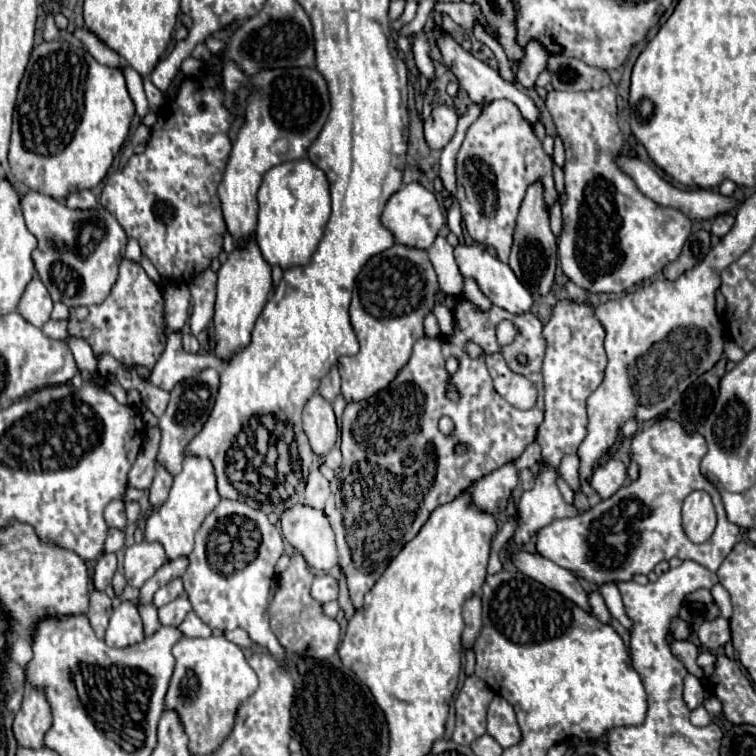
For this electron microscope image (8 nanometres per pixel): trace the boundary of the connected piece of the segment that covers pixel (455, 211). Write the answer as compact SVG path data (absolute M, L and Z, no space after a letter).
M455 198L451 200L451 206L449 206L449 210L447 210L447 224L449 224L451 232L457 234L457 236L459 236L459 242L463 244L463 234L461 234L461 210L459 210Z

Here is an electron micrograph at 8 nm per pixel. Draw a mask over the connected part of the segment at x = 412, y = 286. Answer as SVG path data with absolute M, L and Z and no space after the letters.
M395 244L363 266L355 280L349 308L351 326L361 350L355 356L339 358L341 394L347 402L371 398L407 364L415 340L423 336L423 320L435 308L437 292L441 292L441 288L427 250Z

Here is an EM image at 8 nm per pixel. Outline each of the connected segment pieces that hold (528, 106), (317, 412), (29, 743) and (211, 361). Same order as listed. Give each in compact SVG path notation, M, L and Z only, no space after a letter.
M439 30L439 36L437 36L437 48L441 50L441 56L443 56L443 62L445 62L445 66L457 76L457 80L459 80L459 84L463 86L463 90L469 94L469 98L471 100L483 100L483 106L487 106L491 100L497 100L497 98L507 98L507 100L511 100L519 110L521 110L521 114L531 122L531 124L535 124L537 120L541 120L541 114L539 114L539 108L535 106L535 102L521 90L521 88L517 88L515 84L511 84L511 82L505 82L501 76L499 76L499 72L497 70L493 70L491 66L487 66L485 62L481 62L481 60L477 60L471 52L465 52L455 40L453 40L453 36L451 34L447 34L447 32L443 32L443 30Z
M315 394L303 410L303 430L317 456L325 456L337 442L337 421L331 402Z
M41 688L25 692L21 710L13 720L13 734L23 748L43 748L43 736L51 728L51 708Z
M173 332L167 338L167 348L155 368L151 370L151 384L161 390L171 390L181 380L197 376L205 368L221 370L223 362L213 354L189 354L181 346L181 332Z

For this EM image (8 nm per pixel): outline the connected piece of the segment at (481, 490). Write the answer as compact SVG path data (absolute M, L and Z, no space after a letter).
M505 464L497 468L493 474L483 476L469 488L473 506L479 510L497 514L501 508L507 506L507 500L513 488L517 486L517 482L519 482L519 474L513 464Z

